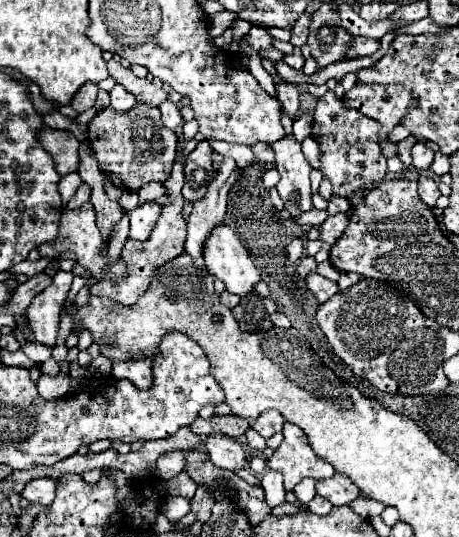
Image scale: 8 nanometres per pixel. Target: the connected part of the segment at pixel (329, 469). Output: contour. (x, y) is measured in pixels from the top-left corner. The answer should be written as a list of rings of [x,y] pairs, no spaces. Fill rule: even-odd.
[[[284,423],[284,441],[268,459],[268,467],[284,475],[286,491],[292,491],[306,477],[322,481],[336,473],[330,463],[314,455],[304,431],[292,423]]]

